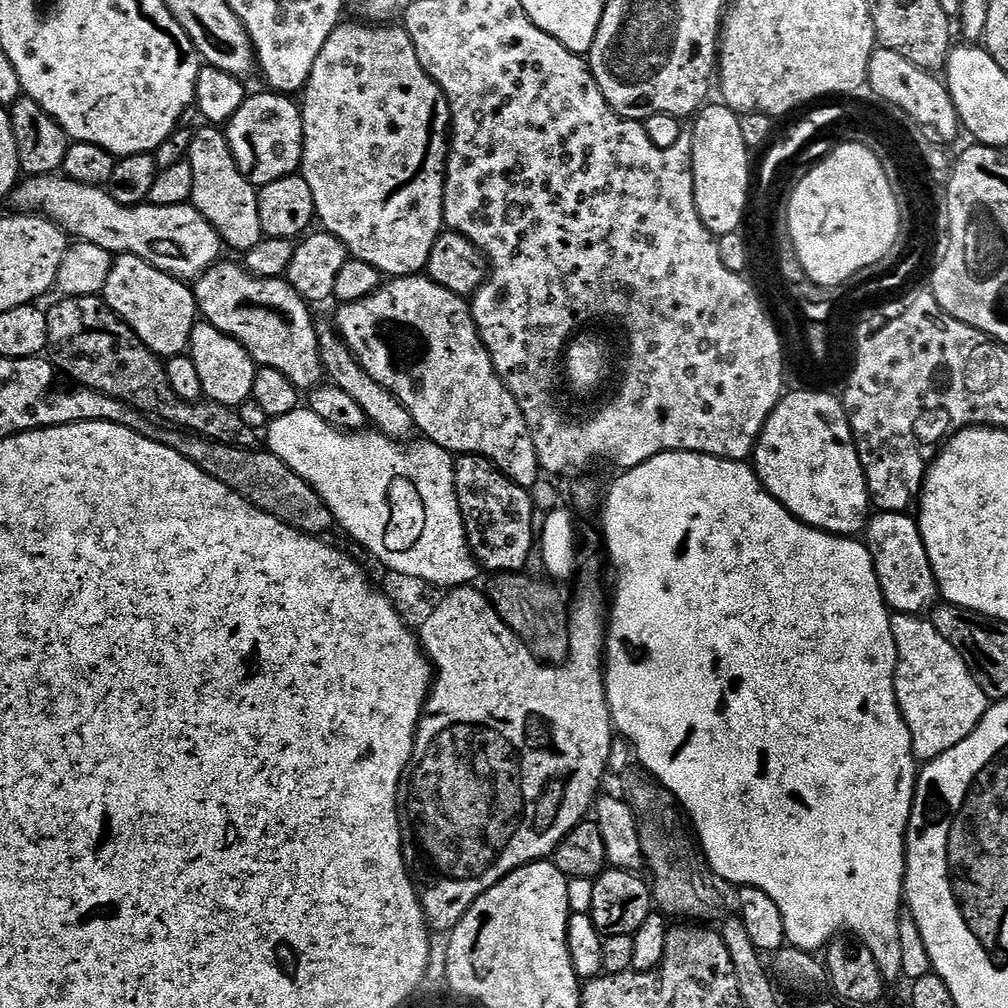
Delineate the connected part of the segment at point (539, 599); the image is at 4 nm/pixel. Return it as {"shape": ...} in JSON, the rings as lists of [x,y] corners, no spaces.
{"shape":[[[501,572],[493,575],[486,587],[486,595],[494,610],[510,626],[510,630],[530,650],[541,664],[559,666],[568,659],[570,634],[568,633],[568,608],[560,597],[555,583],[544,580],[527,580],[527,575]]]}

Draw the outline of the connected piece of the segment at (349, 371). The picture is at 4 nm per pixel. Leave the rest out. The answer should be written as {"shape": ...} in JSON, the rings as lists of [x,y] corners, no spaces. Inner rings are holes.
{"shape":[[[324,324],[317,327],[319,334],[320,357],[327,379],[338,386],[340,390],[345,390],[354,402],[358,403],[364,413],[367,414],[369,423],[377,430],[393,440],[403,441],[409,439],[412,432],[415,433],[416,427],[409,411],[406,410],[401,402],[388,388],[375,382],[366,374],[364,368],[356,361],[348,344],[339,336],[339,333],[331,326]]]}

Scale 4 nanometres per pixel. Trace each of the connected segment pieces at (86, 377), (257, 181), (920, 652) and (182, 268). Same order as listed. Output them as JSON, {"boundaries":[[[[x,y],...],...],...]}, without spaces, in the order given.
{"boundaries":[[[[64,296],[52,309],[47,309],[46,315],[47,351],[53,365],[59,371],[61,368],[72,379],[69,381],[113,396],[123,404],[135,408],[137,412],[159,418],[169,425],[183,426],[195,435],[213,440],[215,444],[255,449],[259,440],[261,443],[261,433],[254,426],[242,422],[237,409],[222,406],[207,398],[194,404],[178,398],[178,394],[174,394],[174,386],[170,386],[165,361],[154,355],[141,342],[138,334],[134,334],[132,327],[125,324],[100,296]]],[[[263,90],[257,96],[245,95],[238,114],[226,125],[226,135],[238,170],[252,184],[263,186],[278,178],[293,175],[299,169],[304,149],[304,114],[291,95]]],[[[893,613],[891,630],[896,646],[895,692],[900,712],[910,730],[912,752],[917,761],[927,762],[953,749],[976,729],[989,710],[990,696],[966,666],[961,652],[937,632],[929,619]]],[[[53,174],[21,179],[11,194],[10,204],[24,214],[47,216],[77,241],[102,246],[102,250],[113,254],[137,256],[185,282],[203,276],[221,259],[219,234],[191,203],[178,206],[154,206],[147,202],[135,206],[119,204],[104,188],[82,186],[82,182],[74,182],[63,174]]]]}

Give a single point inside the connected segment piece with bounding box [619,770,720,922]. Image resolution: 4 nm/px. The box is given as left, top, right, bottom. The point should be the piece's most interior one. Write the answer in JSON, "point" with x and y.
{"point":[683,884]}

